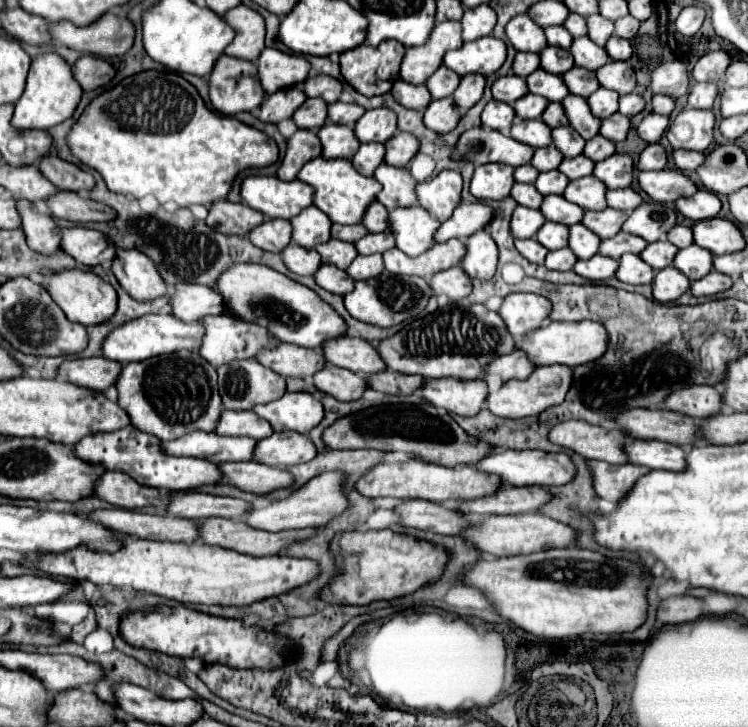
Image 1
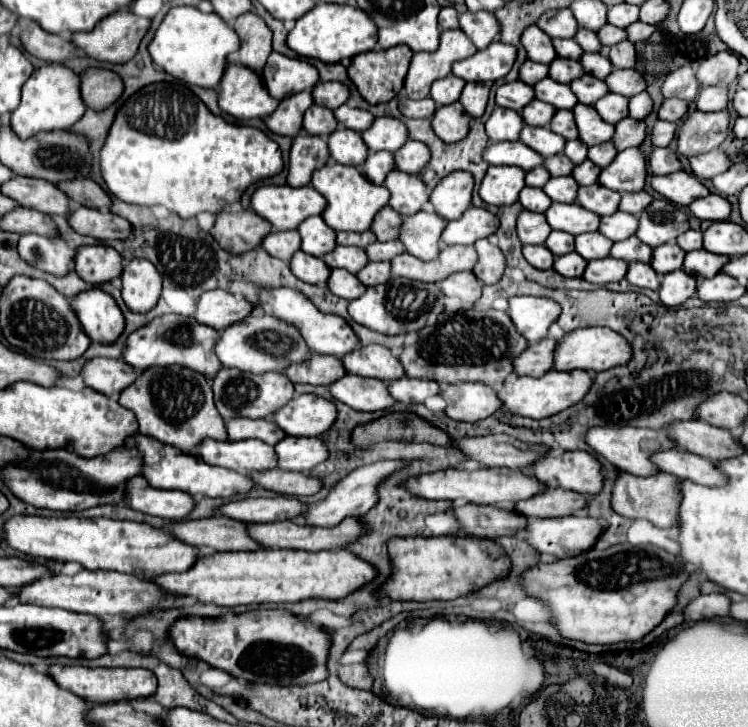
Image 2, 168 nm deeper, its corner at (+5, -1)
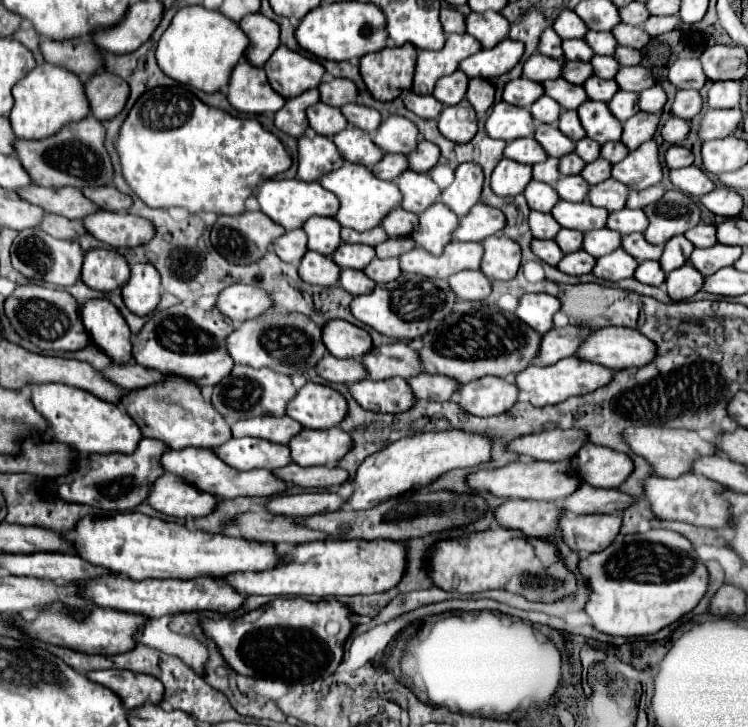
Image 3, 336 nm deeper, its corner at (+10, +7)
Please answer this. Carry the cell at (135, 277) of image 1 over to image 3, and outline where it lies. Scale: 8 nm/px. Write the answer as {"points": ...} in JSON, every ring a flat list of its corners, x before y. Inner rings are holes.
{"points":[[136,263,130,267,130,271,132,271,132,275,130,275,128,283,122,285,122,299,132,313,148,315,150,311,156,309,156,305,160,301,160,275,156,273,156,267,152,267,150,263]]}

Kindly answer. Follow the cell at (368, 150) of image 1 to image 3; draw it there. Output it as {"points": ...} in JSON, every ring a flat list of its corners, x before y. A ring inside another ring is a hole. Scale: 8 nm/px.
{"points":[[384,153,384,157,370,169,378,179,392,181,408,169,408,157,402,153]]}

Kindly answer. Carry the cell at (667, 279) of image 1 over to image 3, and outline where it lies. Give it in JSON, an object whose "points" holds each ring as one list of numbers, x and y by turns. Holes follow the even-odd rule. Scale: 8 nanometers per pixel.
{"points":[[690,263,666,273,666,291,672,301,684,301,702,289,704,277]]}

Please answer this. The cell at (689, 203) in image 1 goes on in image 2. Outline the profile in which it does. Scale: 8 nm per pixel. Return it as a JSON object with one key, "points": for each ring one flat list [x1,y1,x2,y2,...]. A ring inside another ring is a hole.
{"points":[[717,193,693,201,689,209,697,219,707,219,707,221,725,221,731,215,731,203]]}

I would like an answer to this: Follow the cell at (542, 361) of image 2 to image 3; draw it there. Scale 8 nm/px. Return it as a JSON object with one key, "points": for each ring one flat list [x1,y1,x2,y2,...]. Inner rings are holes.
{"points":[[566,325,562,329,550,329,542,335,542,343,536,355,536,363,552,365,560,359,572,357,576,353,576,345,580,345,582,333,574,325]]}

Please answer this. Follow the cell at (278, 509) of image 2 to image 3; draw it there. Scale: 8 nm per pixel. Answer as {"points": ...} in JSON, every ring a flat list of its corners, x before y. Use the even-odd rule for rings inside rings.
{"points":[[298,493,298,495,276,495,266,501,266,509,286,517,310,517,312,513,338,511,344,505,344,497,336,493]]}

